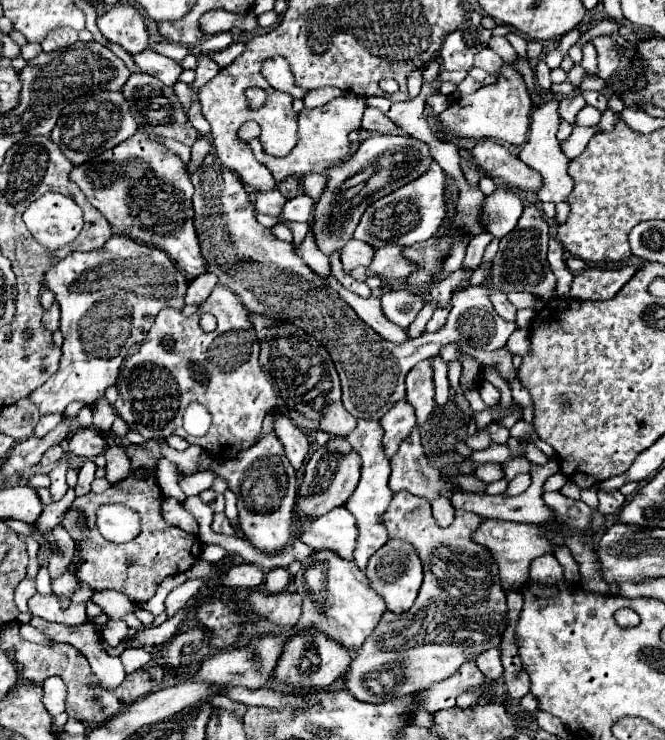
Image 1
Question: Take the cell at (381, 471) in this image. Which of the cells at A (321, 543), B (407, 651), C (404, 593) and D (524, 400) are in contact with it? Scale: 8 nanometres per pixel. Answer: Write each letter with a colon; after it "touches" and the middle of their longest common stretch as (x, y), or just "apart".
A: touches (357, 530)
B: touches (382, 517)
C: touches (373, 553)
D: apart

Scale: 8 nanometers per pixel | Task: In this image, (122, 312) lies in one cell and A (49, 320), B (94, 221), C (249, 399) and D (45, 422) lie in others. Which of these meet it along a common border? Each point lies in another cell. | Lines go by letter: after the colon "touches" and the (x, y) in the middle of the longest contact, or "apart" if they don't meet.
A: touches (60, 314)
B: touches (94, 249)
C: touches (155, 318)
D: touches (52, 413)

